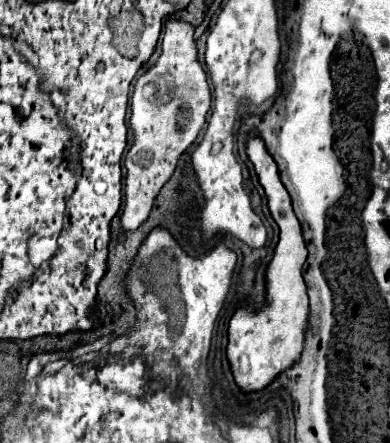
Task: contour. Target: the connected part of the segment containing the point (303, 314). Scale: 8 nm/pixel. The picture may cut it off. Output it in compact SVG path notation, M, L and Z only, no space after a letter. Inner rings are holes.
M252 131L246 141L246 155L252 161L258 181L266 191L270 215L280 227L280 239L266 267L266 307L262 309L238 307L228 323L226 359L230 363L234 381L240 387L240 391L252 393L252 391L262 391L282 371L288 371L290 367L296 365L304 349L304 335L308 327L310 309L308 309L306 285L302 279L302 265L308 255L304 239L302 239L302 229L292 211L290 195L280 181L278 167L274 165L274 159L270 157L270 153L264 149L264 141L256 131Z

